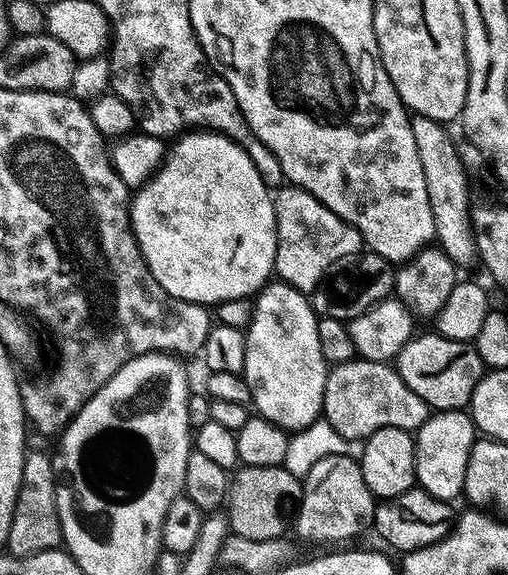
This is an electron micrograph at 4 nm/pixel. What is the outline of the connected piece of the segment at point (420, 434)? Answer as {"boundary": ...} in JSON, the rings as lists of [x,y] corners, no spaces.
{"boundary":[[[437,411],[428,414],[415,436],[415,481],[433,497],[455,501],[463,495],[465,469],[477,438],[477,428],[470,414],[462,411]]]}

